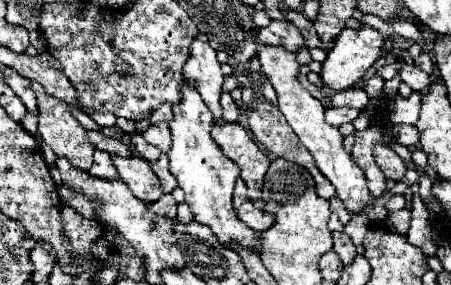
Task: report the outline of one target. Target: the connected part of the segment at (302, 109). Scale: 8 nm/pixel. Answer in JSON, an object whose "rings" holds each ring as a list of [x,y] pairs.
{"rings":[[[260,47],[258,59],[262,65],[264,77],[272,83],[276,95],[278,95],[278,109],[286,117],[288,125],[298,135],[300,143],[312,153],[318,169],[324,177],[330,179],[330,183],[336,187],[336,197],[346,205],[348,213],[364,211],[364,207],[372,201],[372,195],[366,187],[366,177],[362,169],[352,161],[352,157],[342,149],[342,135],[338,127],[332,127],[324,121],[324,107],[318,99],[314,99],[298,81],[300,75],[300,63],[296,61],[296,55],[282,49],[282,47]]]}

